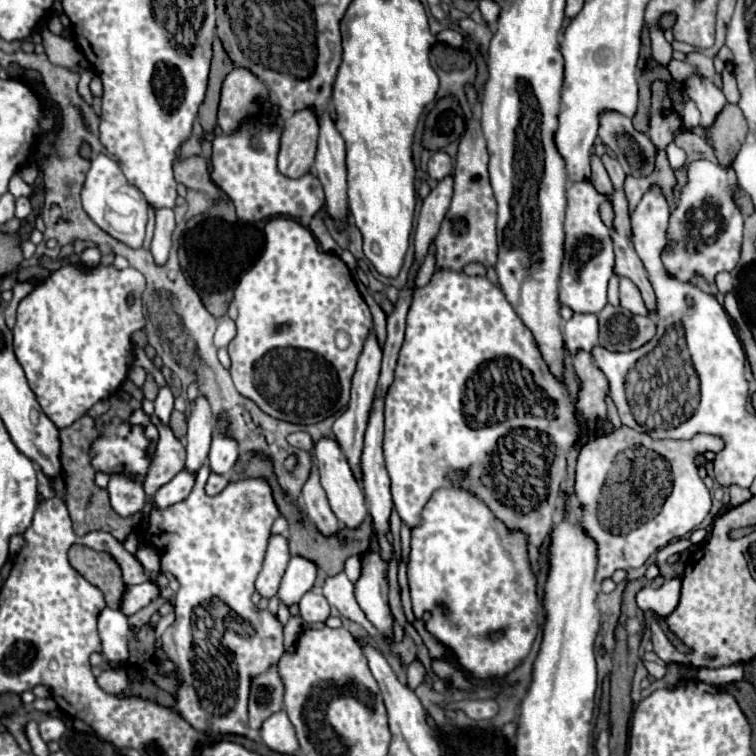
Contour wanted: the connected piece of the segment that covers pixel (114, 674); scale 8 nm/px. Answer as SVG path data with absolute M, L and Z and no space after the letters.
M103 670L101 676L97 678L97 684L99 684L105 692L109 692L109 694L123 692L123 690L129 686L127 672L125 672L125 670Z

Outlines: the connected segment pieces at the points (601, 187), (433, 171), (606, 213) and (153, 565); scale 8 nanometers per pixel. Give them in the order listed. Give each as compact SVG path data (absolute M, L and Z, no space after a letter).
M591 154L591 184L595 186L597 192L613 194L613 184L609 180L609 174L607 174L601 158L595 154Z
M435 152L429 160L429 176L433 180L443 180L445 176L449 176L453 170L451 166L451 156L447 152Z
M605 200L605 202L599 206L599 216L601 216L603 224L607 224L607 228L613 230L613 218L615 218L615 212L613 212L613 202L611 202L611 200Z
M139 548L137 550L137 558L139 558L139 562L147 568L147 570L155 570L155 572L159 572L159 554L153 550L153 548Z

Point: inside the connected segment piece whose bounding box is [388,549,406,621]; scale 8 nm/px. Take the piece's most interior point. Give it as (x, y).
(395, 604)

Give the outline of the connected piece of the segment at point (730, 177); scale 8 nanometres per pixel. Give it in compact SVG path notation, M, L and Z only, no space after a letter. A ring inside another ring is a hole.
M709 160L691 162L687 168L689 182L679 194L677 208L671 210L669 220L669 248L663 262L669 274L679 280L691 280L695 274L715 282L717 272L731 272L739 262L743 238L743 214L733 202L733 188L737 178L733 168L721 168Z

